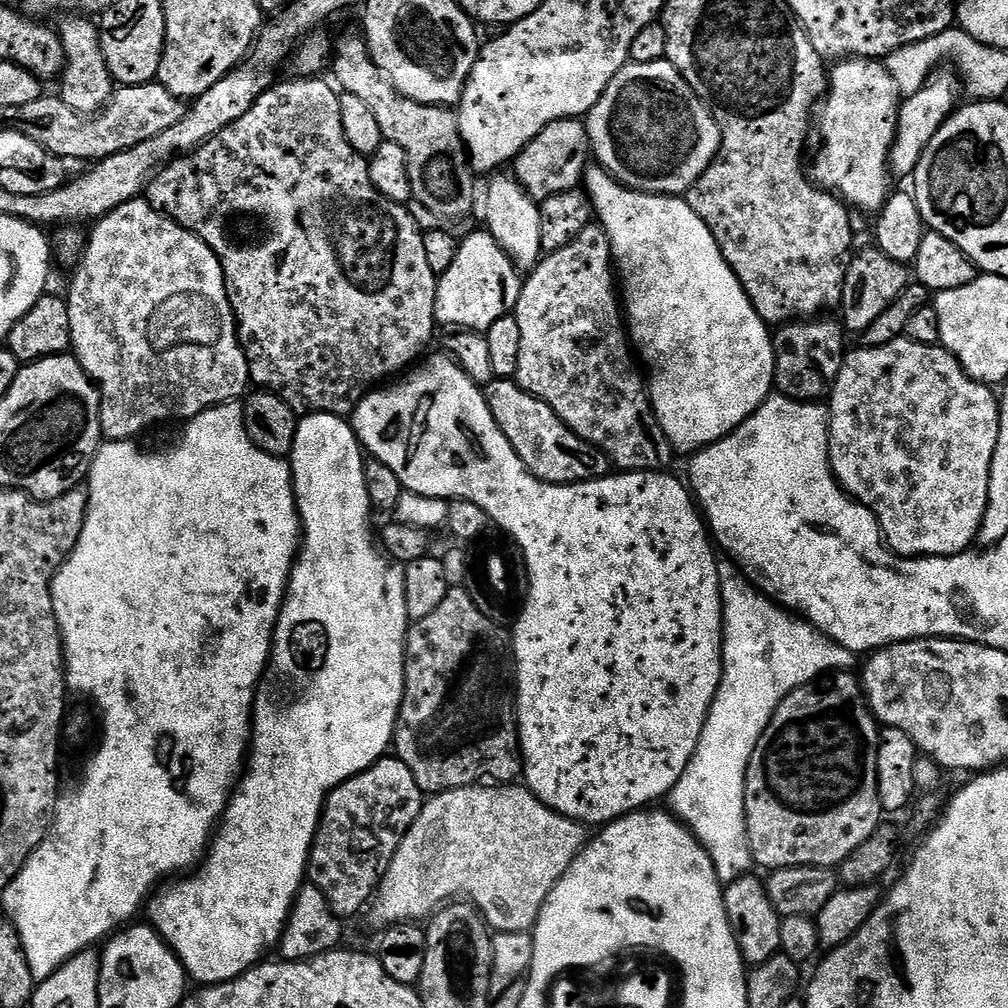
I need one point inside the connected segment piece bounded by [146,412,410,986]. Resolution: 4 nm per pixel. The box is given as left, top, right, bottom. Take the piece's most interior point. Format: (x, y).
(338, 651)

